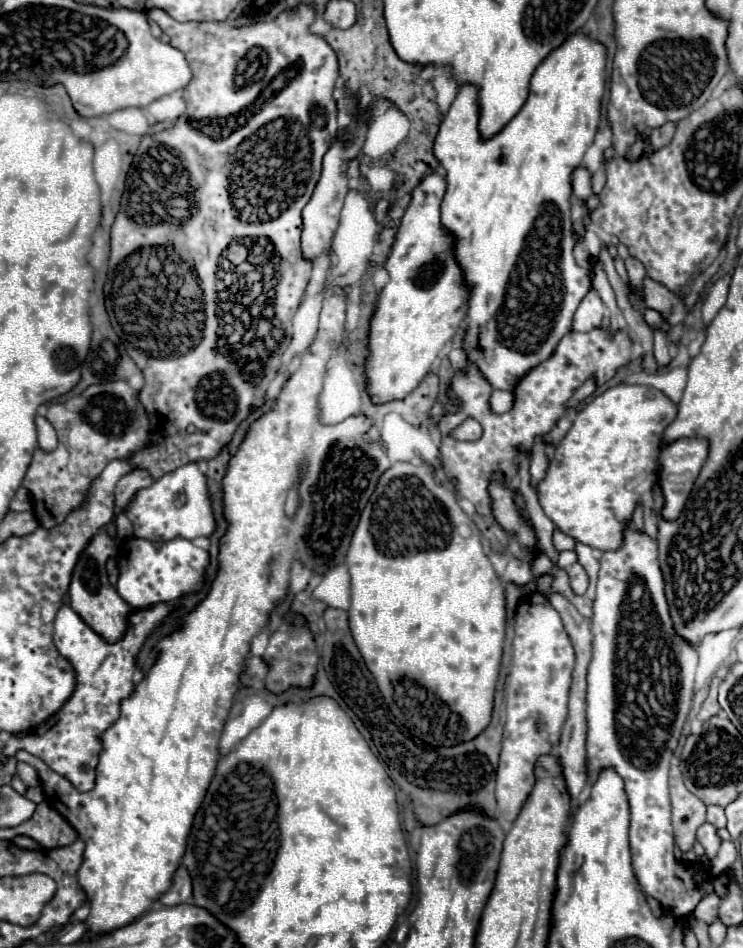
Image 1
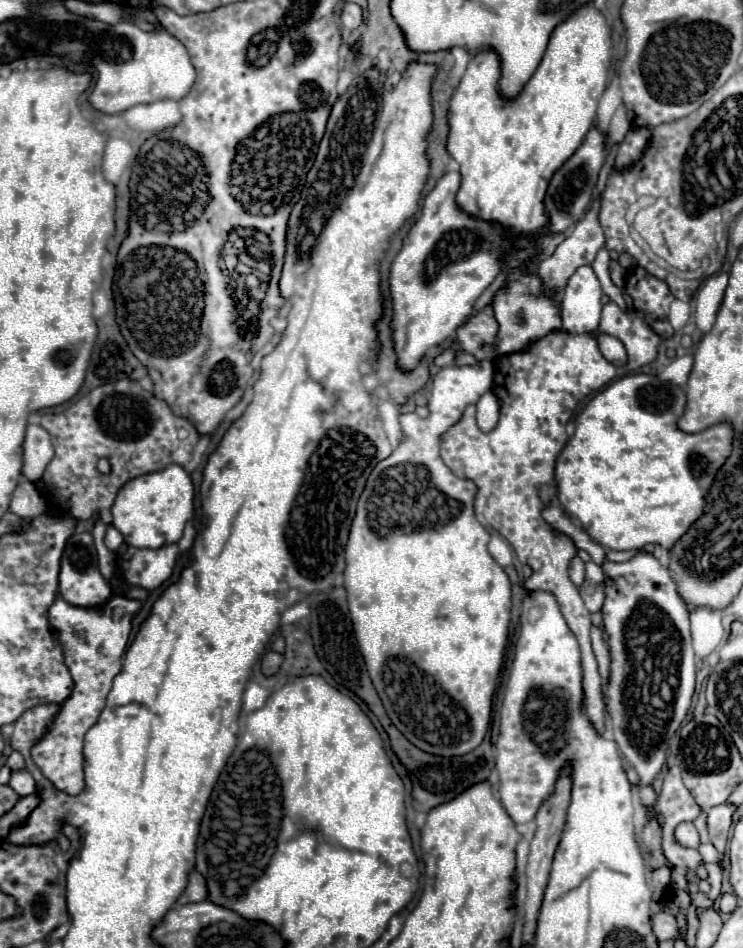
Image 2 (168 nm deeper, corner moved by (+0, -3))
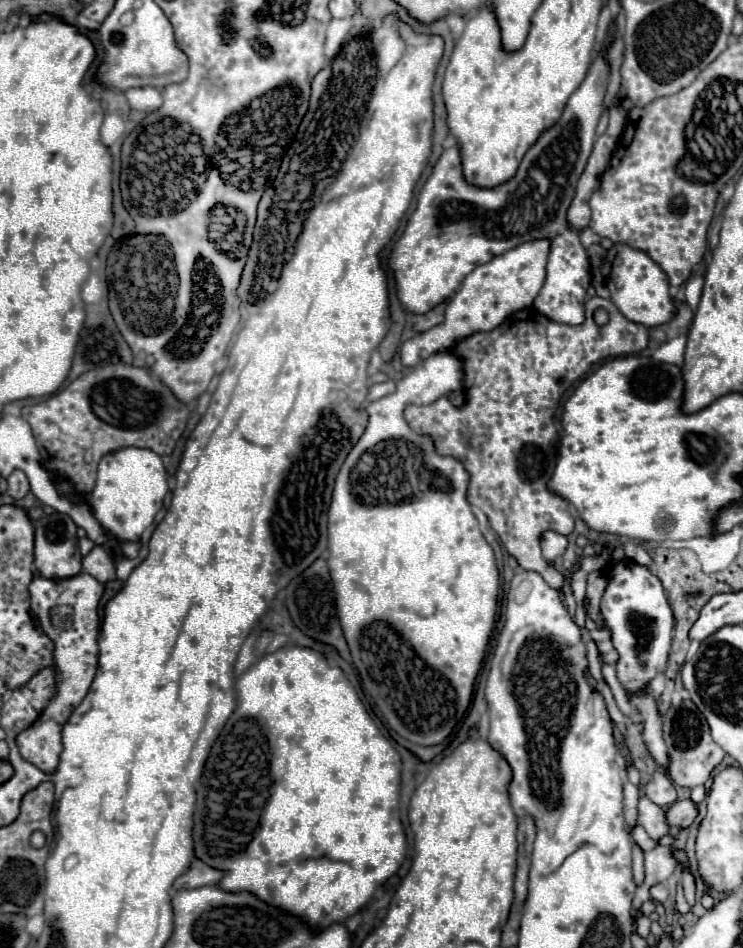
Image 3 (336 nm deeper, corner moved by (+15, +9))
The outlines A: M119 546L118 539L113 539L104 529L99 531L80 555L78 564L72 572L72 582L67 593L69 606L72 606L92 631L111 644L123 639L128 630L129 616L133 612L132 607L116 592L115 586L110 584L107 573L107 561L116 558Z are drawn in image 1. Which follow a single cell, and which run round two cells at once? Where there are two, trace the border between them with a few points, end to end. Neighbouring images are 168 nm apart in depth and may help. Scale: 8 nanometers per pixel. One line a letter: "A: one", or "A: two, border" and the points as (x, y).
A: one

